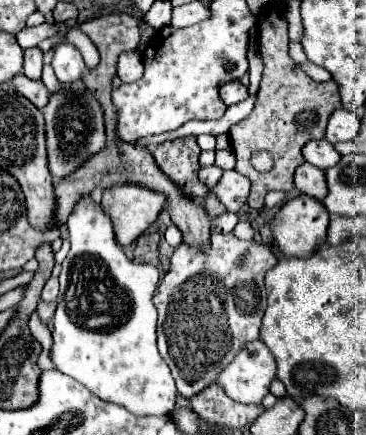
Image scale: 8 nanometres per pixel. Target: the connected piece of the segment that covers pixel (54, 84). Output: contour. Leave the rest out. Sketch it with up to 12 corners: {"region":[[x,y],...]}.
{"region":[[51,65],[43,66],[41,80],[50,92],[61,92],[64,84]]}

